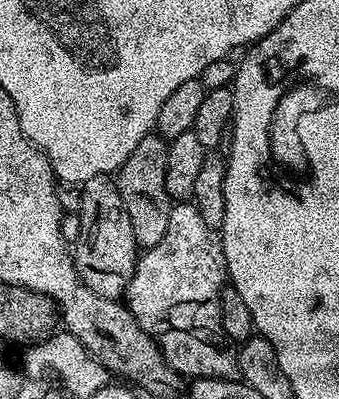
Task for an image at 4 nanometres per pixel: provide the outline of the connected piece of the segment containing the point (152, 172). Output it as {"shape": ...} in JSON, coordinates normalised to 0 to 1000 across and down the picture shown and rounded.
{"shape":[[[466,333],[431,338],[404,361],[404,373],[351,416],[345,456],[357,504],[369,504],[369,534],[392,554],[392,594],[413,622],[431,624],[463,614],[499,574],[499,534],[510,501],[499,474],[487,474],[487,424],[493,421],[496,351]]]}

